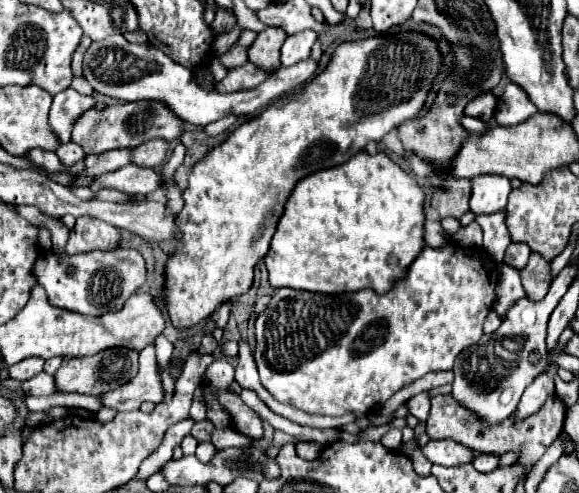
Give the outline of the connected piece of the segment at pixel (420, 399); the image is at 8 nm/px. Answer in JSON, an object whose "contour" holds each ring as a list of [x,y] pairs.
{"contour":[[[427,391],[411,397],[411,399],[407,401],[409,415],[415,415],[419,421],[425,421],[427,415],[429,415],[429,401],[431,401],[431,397],[429,397]]]}

